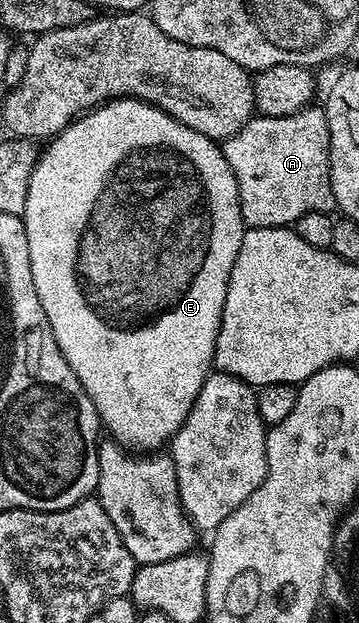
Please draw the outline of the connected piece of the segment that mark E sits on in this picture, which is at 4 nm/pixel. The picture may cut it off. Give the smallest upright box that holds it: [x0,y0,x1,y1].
[21,97,245,453]

